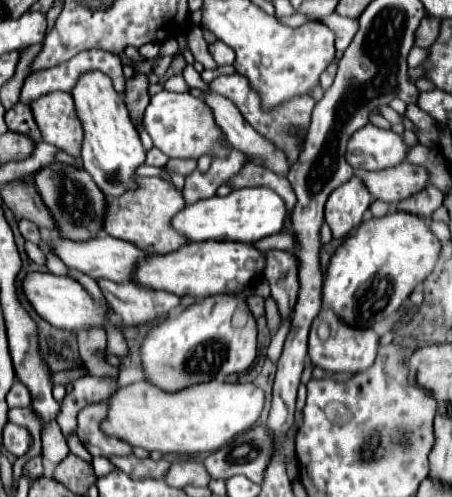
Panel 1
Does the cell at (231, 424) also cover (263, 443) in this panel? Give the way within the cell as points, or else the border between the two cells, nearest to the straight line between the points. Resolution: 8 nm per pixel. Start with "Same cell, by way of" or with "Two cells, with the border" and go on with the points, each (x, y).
Two cells, with the border (204, 456), (221, 449), (232, 441), (234, 437), (237, 437), (245, 430), (251, 429), (254, 425), (257, 425), (257, 422), (262, 420)

